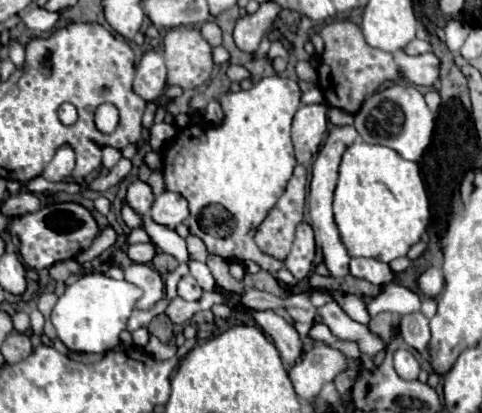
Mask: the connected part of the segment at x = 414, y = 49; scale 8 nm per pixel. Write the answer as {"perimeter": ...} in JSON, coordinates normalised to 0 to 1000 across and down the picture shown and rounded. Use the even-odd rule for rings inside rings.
{"perimeter":[[[859,94],[855,104],[846,104],[846,114],[838,119],[846,133],[871,133],[871,128],[884,128],[884,123],[896,123],[892,104],[884,99],[871,99],[871,94]]]}

